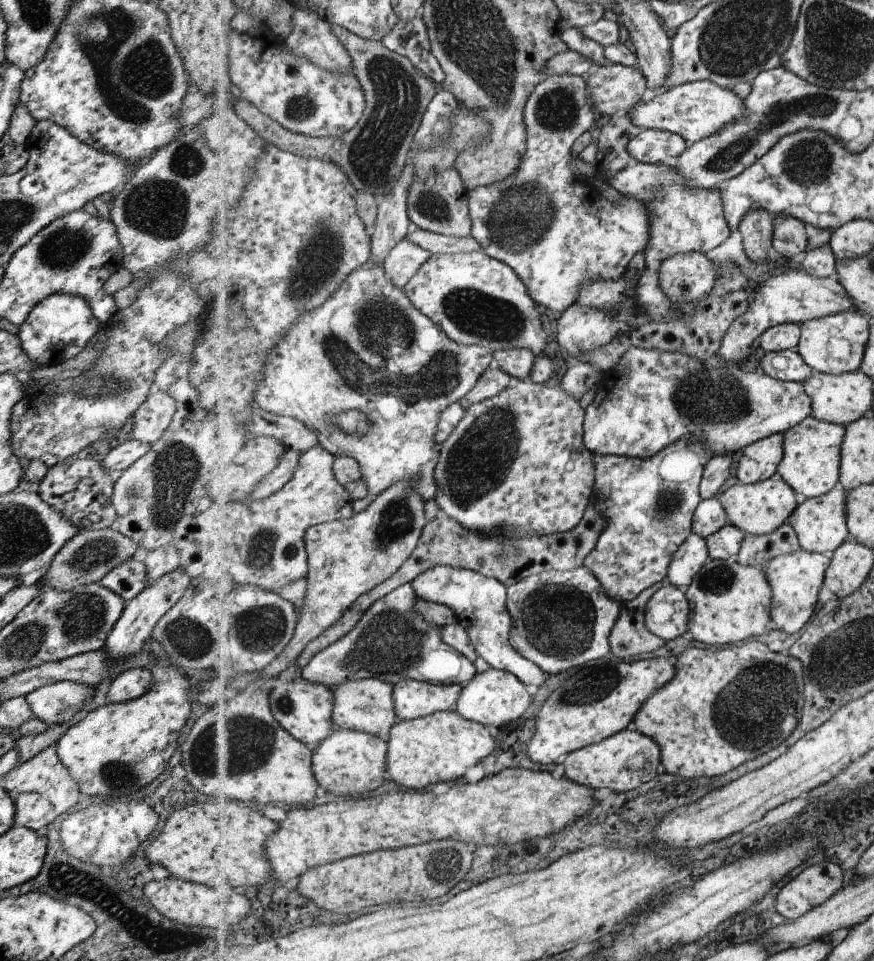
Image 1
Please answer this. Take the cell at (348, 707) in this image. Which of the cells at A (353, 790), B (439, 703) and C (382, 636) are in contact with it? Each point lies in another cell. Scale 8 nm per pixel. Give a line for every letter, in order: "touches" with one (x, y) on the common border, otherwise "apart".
A: touches (355, 730)
B: touches (395, 703)
C: touches (365, 677)

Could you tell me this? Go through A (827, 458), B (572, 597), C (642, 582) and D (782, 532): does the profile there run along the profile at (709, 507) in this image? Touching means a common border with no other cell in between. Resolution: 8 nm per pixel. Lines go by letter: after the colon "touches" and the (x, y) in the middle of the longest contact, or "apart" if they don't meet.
A: apart
B: apart
C: touches (695, 514)
D: apart

